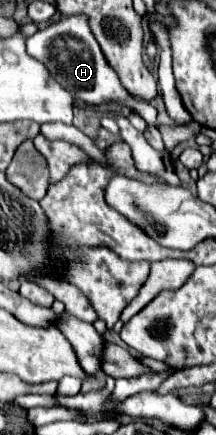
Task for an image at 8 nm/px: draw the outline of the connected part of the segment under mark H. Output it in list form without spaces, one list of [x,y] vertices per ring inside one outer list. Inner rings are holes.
[[[70,16],[60,18],[58,22],[52,22],[48,28],[38,30],[34,36],[26,40],[26,50],[32,58],[44,62],[50,70],[50,74],[68,88],[78,100],[84,100],[88,104],[102,104],[102,102],[118,101],[125,109],[133,108],[146,121],[152,125],[157,120],[158,111],[150,103],[134,100],[128,96],[124,86],[120,84],[116,72],[106,62],[100,46],[92,38],[92,32],[88,28],[88,20],[84,16]]]

